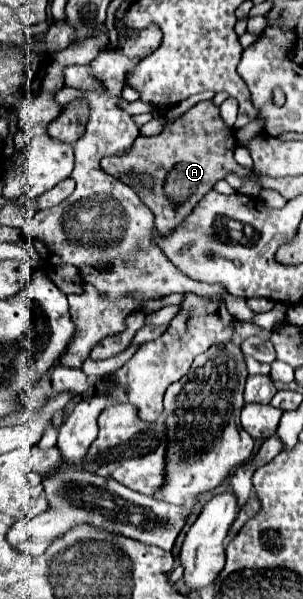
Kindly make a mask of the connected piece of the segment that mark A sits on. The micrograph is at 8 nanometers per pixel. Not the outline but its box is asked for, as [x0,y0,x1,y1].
[101,100,253,234]

